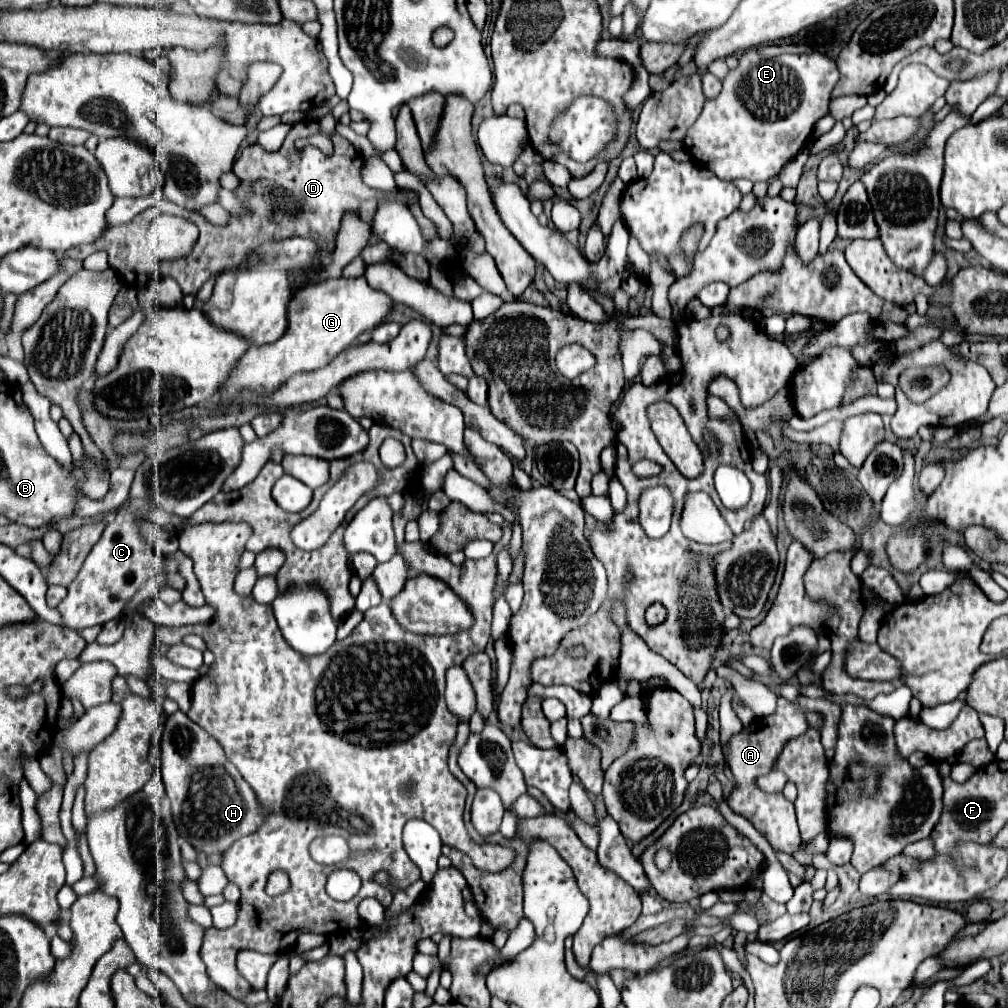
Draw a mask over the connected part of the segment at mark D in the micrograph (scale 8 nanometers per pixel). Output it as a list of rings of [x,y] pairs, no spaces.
[[[302,120],[298,124],[292,126],[292,130],[288,132],[282,148],[278,152],[266,152],[260,146],[252,144],[246,146],[240,154],[240,160],[236,162],[236,166],[240,164],[240,200],[248,206],[248,214],[246,216],[236,216],[232,214],[226,226],[216,226],[210,224],[206,218],[196,218],[196,216],[184,216],[180,212],[176,212],[176,206],[170,202],[170,212],[178,214],[190,222],[194,222],[200,230],[198,242],[194,244],[192,252],[186,254],[184,258],[178,258],[174,262],[170,262],[170,276],[180,284],[184,294],[196,294],[202,284],[206,280],[210,280],[210,276],[230,268],[230,266],[242,266],[242,262],[246,262],[246,252],[256,248],[258,244],[266,242],[266,240],[282,240],[282,238],[290,238],[290,236],[300,236],[300,238],[310,238],[310,240],[318,240],[318,244],[326,244],[330,240],[336,240],[338,228],[340,228],[340,218],[344,212],[348,210],[356,210],[362,220],[370,222],[374,216],[374,208],[378,206],[378,194],[372,194],[372,188],[368,188],[361,178],[361,169],[363,166],[363,156],[360,156],[352,144],[342,138],[340,134],[332,136],[334,142],[334,152],[330,156],[326,156],[322,150],[314,148],[314,146],[306,146],[304,150],[298,150],[294,146],[294,142],[302,136],[310,136],[318,130],[318,124],[312,120]]]

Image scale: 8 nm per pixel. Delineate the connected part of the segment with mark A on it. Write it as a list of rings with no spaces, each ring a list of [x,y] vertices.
[[[798,696],[797,702],[788,702],[788,700],[778,700],[778,710],[766,718],[756,718],[754,726],[742,728],[742,732],[734,734],[730,740],[726,740],[722,744],[722,754],[726,760],[726,766],[730,768],[732,776],[734,776],[734,788],[730,792],[730,796],[726,798],[728,806],[736,812],[742,814],[744,818],[748,818],[752,822],[752,826],[764,834],[764,838],[770,842],[770,846],[774,848],[774,852],[796,852],[802,844],[800,832],[798,832],[798,824],[796,824],[796,814],[794,814],[794,804],[790,800],[784,798],[784,794],[764,794],[758,784],[756,778],[768,774],[774,766],[778,756],[782,754],[784,746],[792,740],[798,738],[802,734],[806,734],[808,724],[806,718],[802,716],[802,708],[818,708],[824,714],[824,726],[821,732],[821,743],[825,749],[834,748],[837,736],[838,718],[840,718],[840,706],[827,700],[818,700]]]

